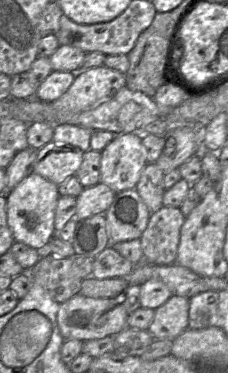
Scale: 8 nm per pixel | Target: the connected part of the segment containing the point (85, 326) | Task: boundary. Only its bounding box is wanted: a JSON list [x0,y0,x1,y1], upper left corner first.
[57,294,128,342]

